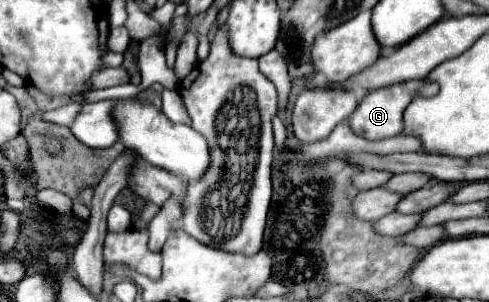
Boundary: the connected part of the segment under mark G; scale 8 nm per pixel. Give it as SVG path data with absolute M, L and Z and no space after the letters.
M419 79L419 81L405 81L405 83L391 85L391 87L375 89L375 91L371 91L363 97L363 101L357 105L357 109L347 119L347 123L351 125L351 129L355 133L359 133L359 137L365 137L365 139L395 137L403 129L403 111L417 93L421 93L425 97L431 97L431 95L437 93L437 85L435 83L425 83L423 79Z

